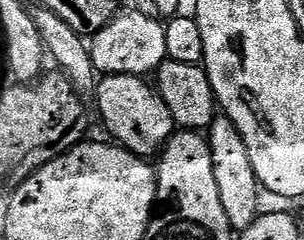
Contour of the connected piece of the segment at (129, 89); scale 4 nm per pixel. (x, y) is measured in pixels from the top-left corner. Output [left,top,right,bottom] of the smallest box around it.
[97,75,177,157]

